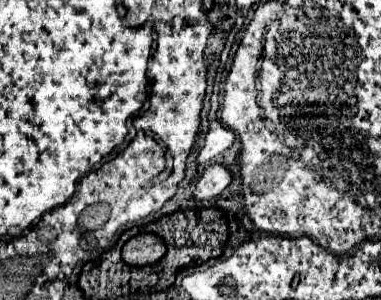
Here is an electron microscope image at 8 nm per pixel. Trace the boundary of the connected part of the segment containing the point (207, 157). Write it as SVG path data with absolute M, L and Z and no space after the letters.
M211 117L211 125L209 125L209 133L205 137L203 149L199 151L197 161L199 163L209 163L213 159L217 159L225 149L229 149L235 141L235 133L231 133L227 127L223 127L215 117Z

